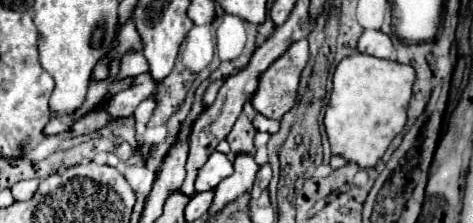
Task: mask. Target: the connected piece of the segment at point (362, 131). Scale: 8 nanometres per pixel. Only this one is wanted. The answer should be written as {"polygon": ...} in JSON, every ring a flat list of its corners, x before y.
{"polygon":[[360,53,344,57,334,71,334,87,324,115,332,153,354,161,364,169,374,167,388,149,390,141,406,125,406,109,412,97,414,79,416,71,412,65]]}

